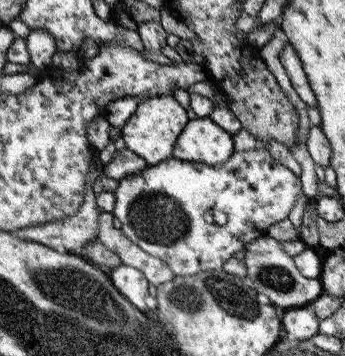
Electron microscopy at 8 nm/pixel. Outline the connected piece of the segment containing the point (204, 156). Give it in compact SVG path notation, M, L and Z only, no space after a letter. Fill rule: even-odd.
M209 118L190 120L176 140L172 156L192 163L226 163L234 153L233 137Z

